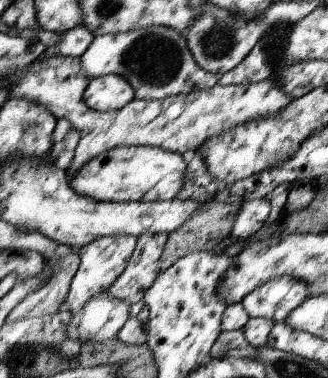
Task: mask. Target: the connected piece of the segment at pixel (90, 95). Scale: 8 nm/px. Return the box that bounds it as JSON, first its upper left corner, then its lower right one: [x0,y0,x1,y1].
[83,72,133,112]

